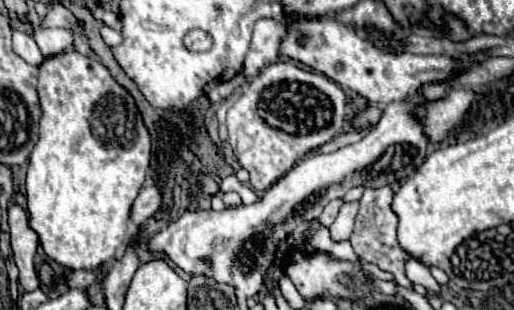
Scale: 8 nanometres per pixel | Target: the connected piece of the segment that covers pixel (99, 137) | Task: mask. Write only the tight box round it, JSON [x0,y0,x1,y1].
[26,53,150,271]

